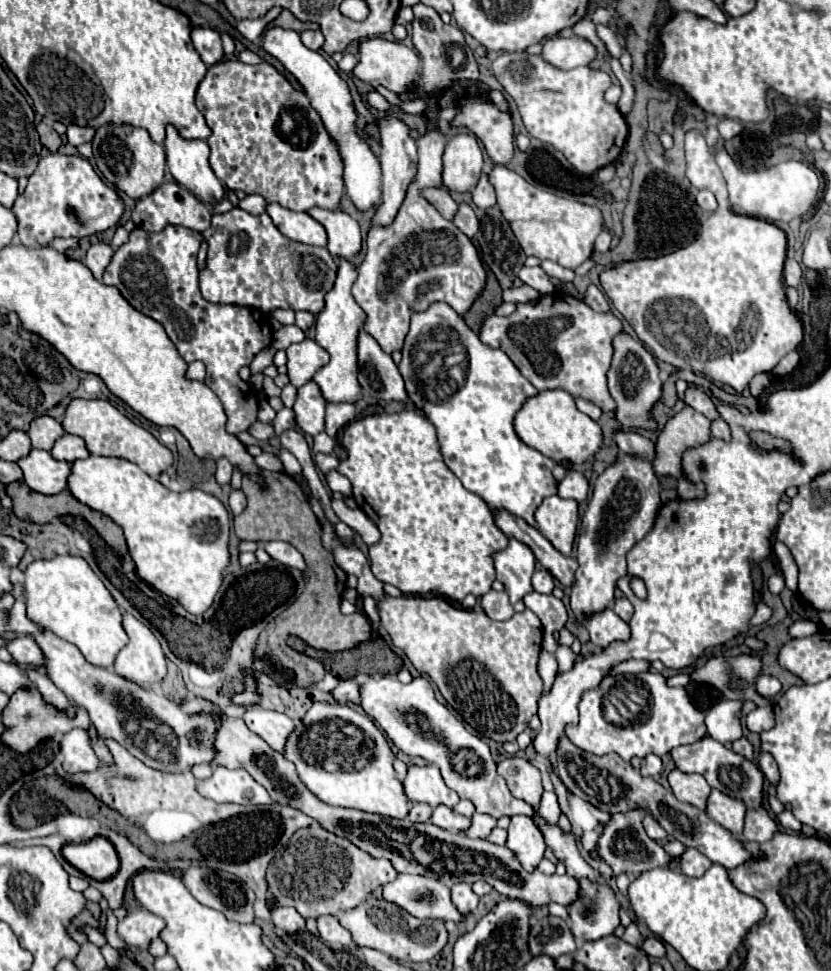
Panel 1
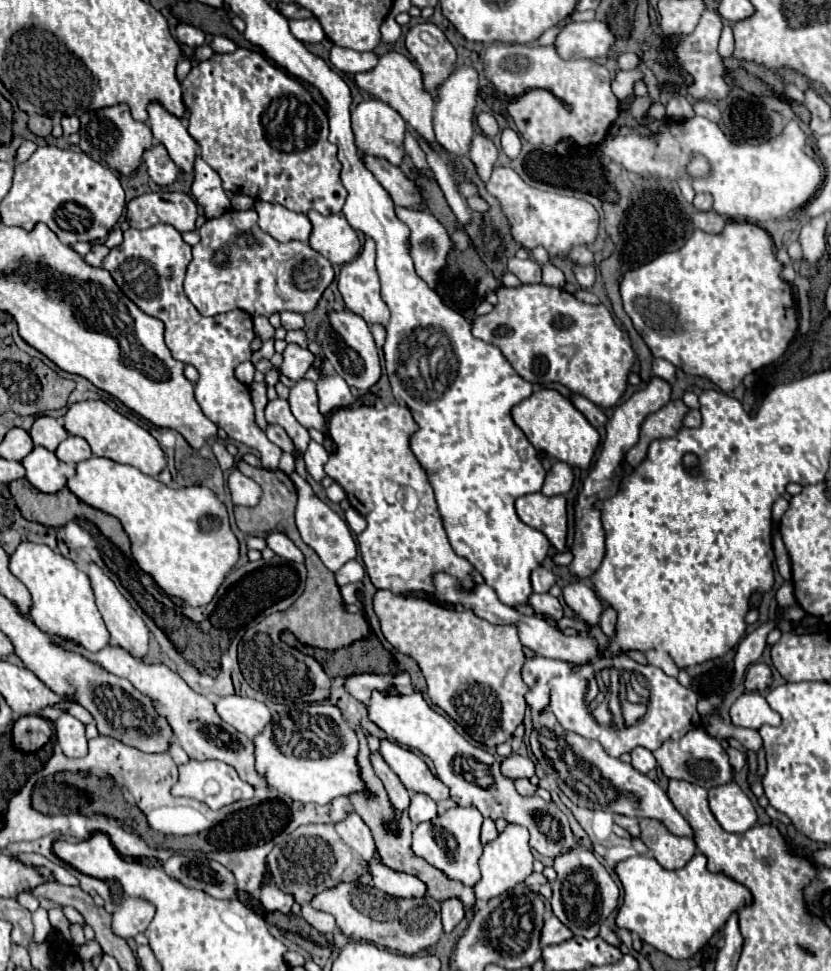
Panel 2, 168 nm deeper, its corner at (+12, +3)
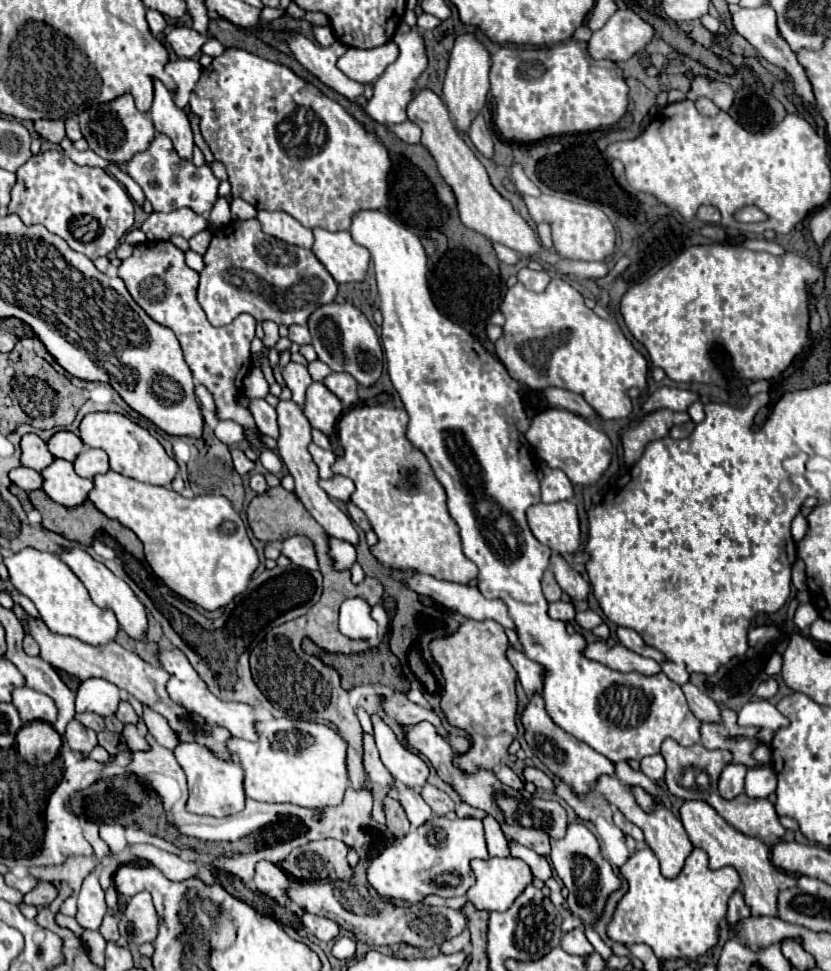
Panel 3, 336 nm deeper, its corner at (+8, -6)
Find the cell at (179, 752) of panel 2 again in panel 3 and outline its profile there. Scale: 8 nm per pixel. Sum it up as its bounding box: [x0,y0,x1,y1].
[142,706,178,752]

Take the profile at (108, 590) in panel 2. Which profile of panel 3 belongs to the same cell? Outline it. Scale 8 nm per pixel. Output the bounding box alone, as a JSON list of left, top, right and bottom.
[60,548,148,640]

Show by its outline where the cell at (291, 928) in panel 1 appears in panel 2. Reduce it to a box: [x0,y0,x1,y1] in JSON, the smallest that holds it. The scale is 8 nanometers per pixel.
[262,883,294,913]

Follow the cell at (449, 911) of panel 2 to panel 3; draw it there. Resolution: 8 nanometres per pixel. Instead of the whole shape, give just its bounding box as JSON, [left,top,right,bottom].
[440,930,470,954]

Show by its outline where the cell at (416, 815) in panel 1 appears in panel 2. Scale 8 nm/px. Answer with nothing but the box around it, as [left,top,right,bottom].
[370,753,410,809]

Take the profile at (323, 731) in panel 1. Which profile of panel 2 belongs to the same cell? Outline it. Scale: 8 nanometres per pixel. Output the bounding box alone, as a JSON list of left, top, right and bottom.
[252,703,362,805]

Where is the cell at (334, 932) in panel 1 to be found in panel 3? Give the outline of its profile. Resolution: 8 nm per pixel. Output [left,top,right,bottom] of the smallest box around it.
[302,914,340,942]

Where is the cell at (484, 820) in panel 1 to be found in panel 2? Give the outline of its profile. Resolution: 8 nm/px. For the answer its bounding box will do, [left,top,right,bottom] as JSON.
[412,805,482,887]

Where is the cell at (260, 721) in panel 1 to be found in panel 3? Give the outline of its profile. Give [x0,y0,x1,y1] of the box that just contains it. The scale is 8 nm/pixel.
[158,650,258,742]

